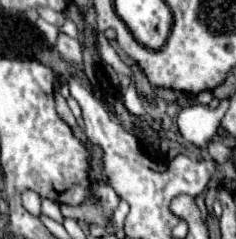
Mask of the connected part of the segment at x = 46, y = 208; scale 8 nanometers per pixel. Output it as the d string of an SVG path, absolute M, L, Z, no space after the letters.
M48 199L41 201L41 213L44 213L46 217L50 217L50 219L54 219L54 221L58 221L58 223L64 221L64 217L60 213L60 205L54 203L54 201L48 201Z

